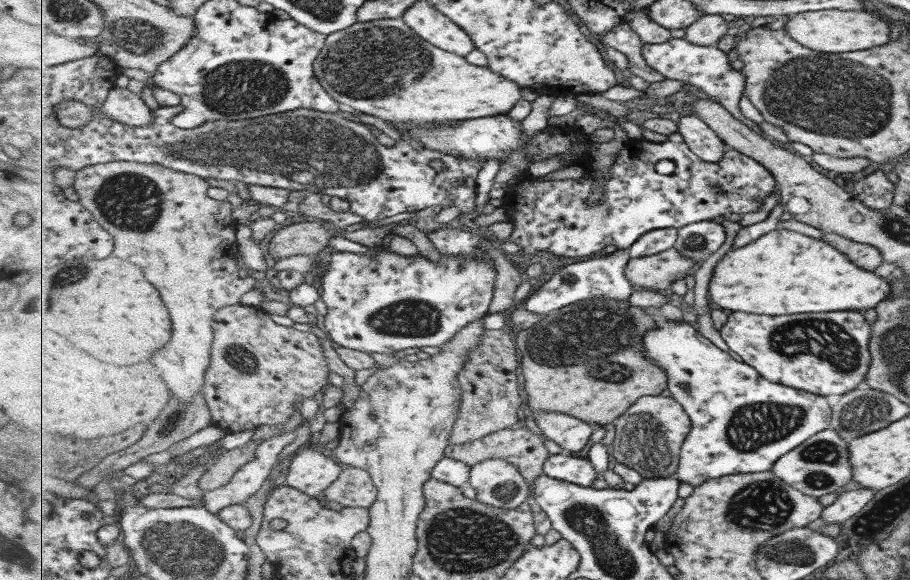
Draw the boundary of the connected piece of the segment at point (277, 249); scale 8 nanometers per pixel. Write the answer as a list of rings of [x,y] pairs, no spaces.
[[[299,222],[281,227],[270,241],[269,255],[276,261],[295,255],[313,257],[327,247],[331,238],[338,236],[329,232],[324,225],[319,222]]]

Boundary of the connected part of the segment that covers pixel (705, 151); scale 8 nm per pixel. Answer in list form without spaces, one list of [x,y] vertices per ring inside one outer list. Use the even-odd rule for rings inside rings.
[[[686,115],[679,119],[679,132],[695,154],[707,162],[716,163],[723,159],[727,144],[702,118]]]

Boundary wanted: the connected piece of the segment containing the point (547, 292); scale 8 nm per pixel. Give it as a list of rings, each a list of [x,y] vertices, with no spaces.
[[[612,249],[610,255],[565,266],[542,286],[535,288],[526,298],[524,307],[529,312],[546,316],[570,304],[597,297],[627,302],[634,291],[626,276],[626,267],[631,260],[629,250]]]

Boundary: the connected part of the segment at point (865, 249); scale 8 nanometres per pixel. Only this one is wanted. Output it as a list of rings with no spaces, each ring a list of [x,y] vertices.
[[[823,234],[824,236],[821,238],[823,242],[829,243],[830,246],[842,251],[843,254],[846,254],[846,258],[857,267],[862,267],[867,271],[874,271],[875,268],[882,264],[882,254],[879,253],[877,248],[852,242],[850,239],[842,238],[837,234]]]

